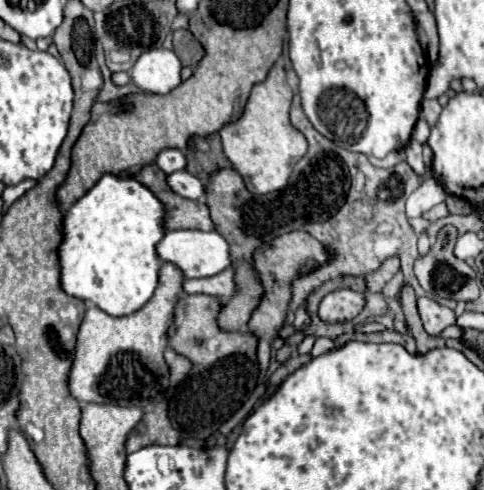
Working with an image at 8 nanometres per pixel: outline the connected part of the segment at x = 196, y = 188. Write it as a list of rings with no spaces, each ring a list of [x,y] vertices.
[[[177,170],[177,172],[169,174],[169,176],[167,176],[167,184],[169,184],[169,188],[171,188],[175,194],[179,194],[179,196],[183,196],[183,198],[197,200],[197,198],[201,198],[201,196],[205,194],[203,182],[197,180],[193,174],[185,172],[185,170]]]

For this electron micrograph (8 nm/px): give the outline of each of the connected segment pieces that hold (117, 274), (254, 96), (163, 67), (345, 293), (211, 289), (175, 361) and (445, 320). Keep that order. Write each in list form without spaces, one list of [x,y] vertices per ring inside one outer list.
[[[103,176],[91,190],[87,190],[61,220],[61,244],[57,248],[61,288],[65,294],[85,302],[93,302],[109,316],[127,316],[137,312],[157,288],[157,272],[161,260],[157,260],[157,240],[165,234],[163,228],[165,206],[153,196],[149,188],[139,184],[135,178]]]
[[[273,66],[269,76],[251,88],[245,110],[237,122],[221,128],[221,144],[227,160],[243,176],[245,186],[253,194],[269,194],[283,190],[289,182],[291,170],[307,152],[307,140],[289,122],[289,100],[293,92],[285,78],[283,66]]]
[[[149,50],[131,68],[131,80],[145,92],[167,94],[181,84],[181,62],[171,50]]]
[[[347,288],[329,292],[319,306],[319,318],[327,324],[339,324],[353,320],[365,306],[365,294]]]
[[[225,268],[223,272],[209,276],[209,278],[199,278],[199,280],[185,280],[183,282],[183,292],[185,294],[209,294],[219,300],[227,300],[235,292],[233,284],[233,270]]]
[[[167,348],[163,352],[163,358],[169,366],[169,380],[183,380],[189,374],[189,360],[185,360],[185,356],[177,356],[177,352]]]
[[[427,296],[417,298],[417,308],[419,308],[423,328],[431,336],[437,336],[439,332],[443,332],[447,326],[451,326],[455,322],[455,312],[453,310],[437,304],[435,300],[431,300]]]

